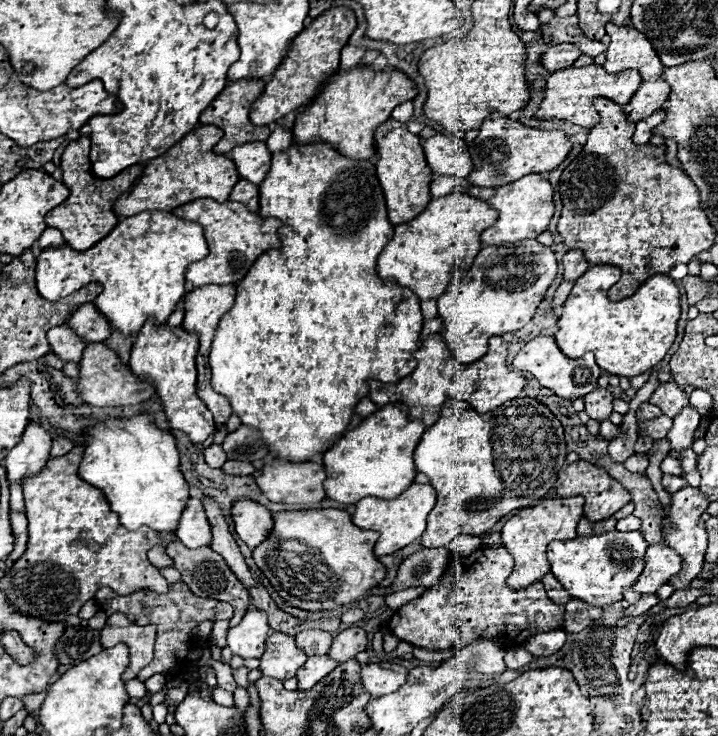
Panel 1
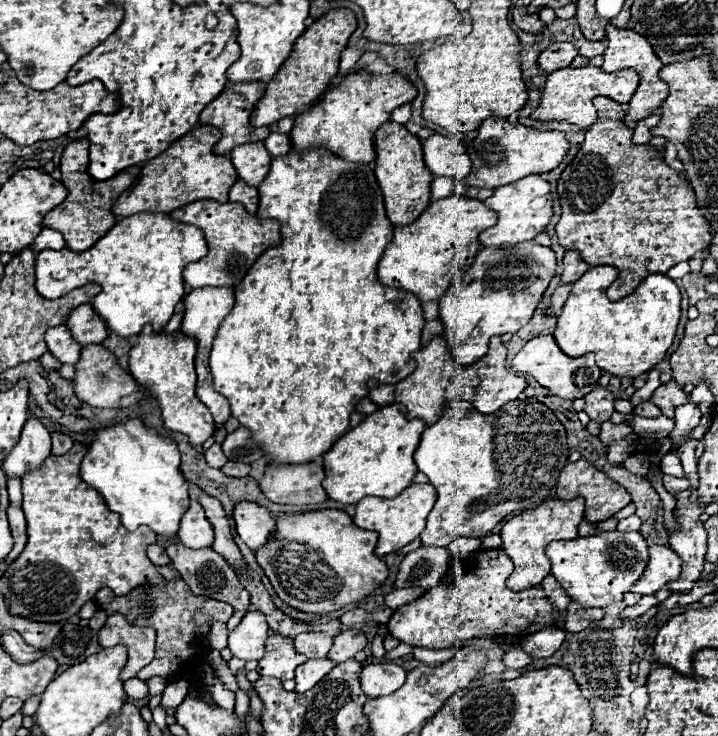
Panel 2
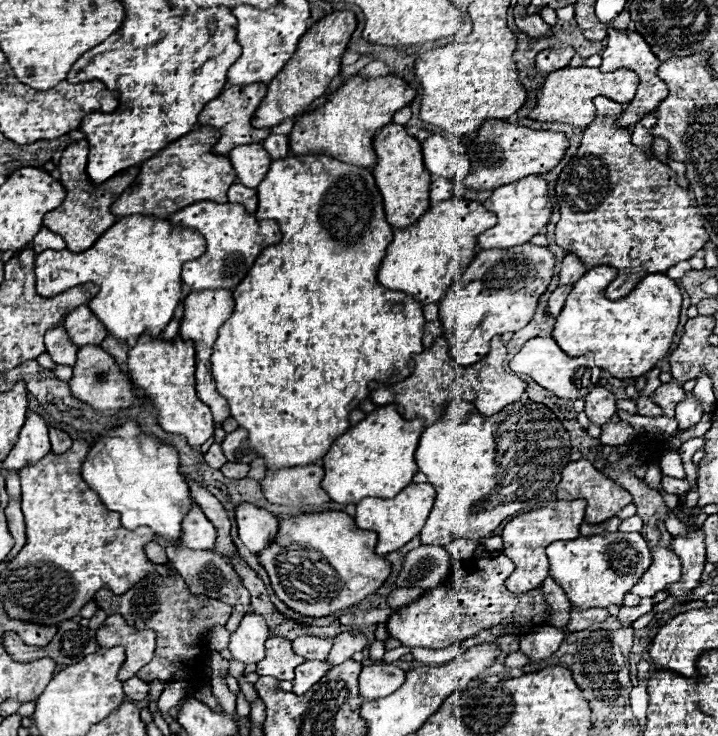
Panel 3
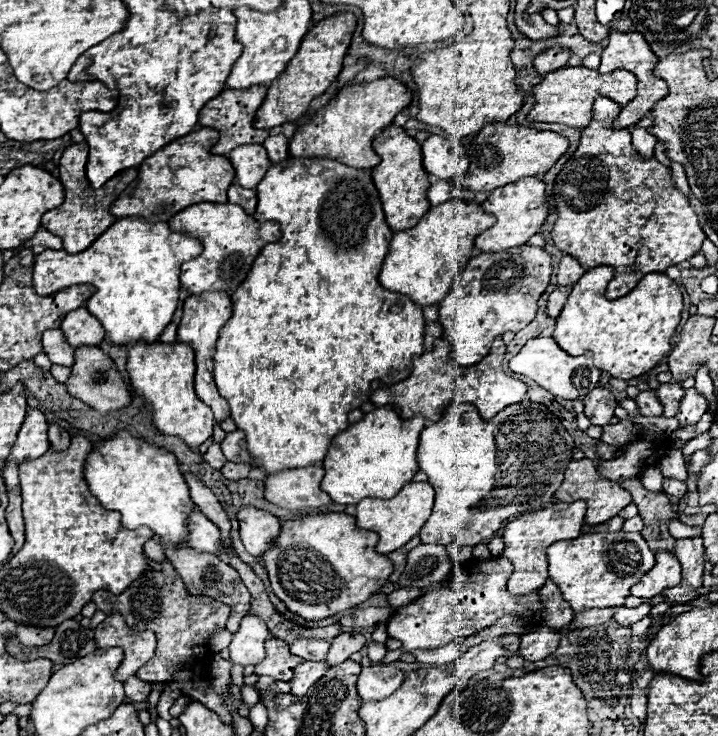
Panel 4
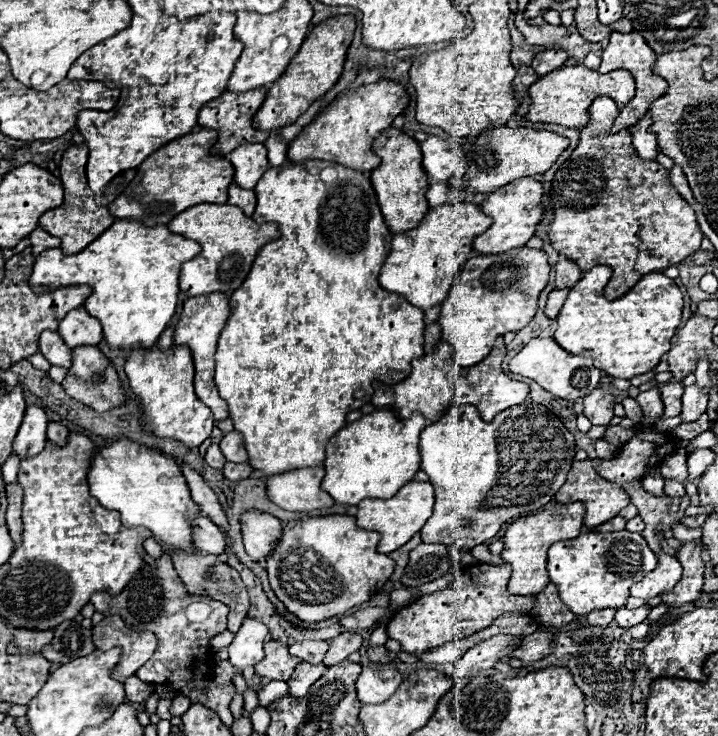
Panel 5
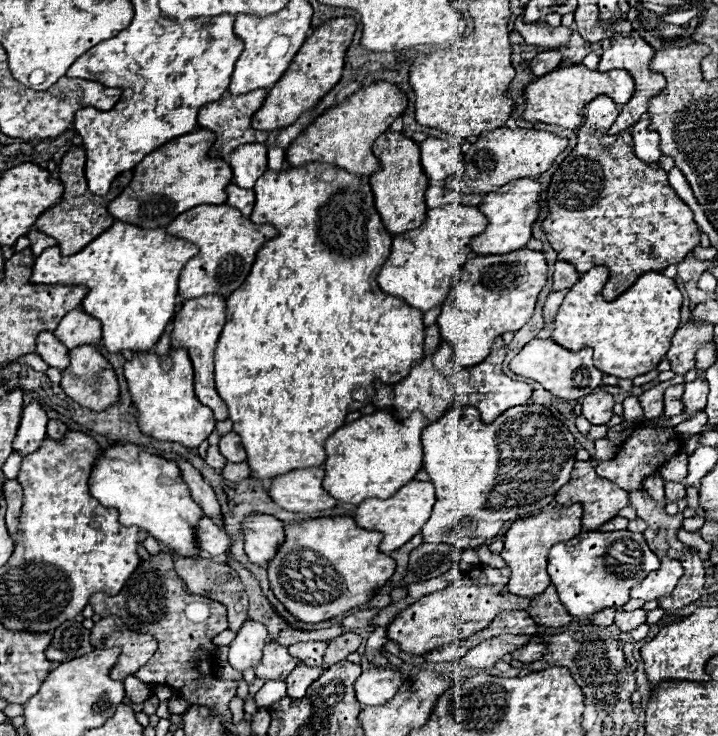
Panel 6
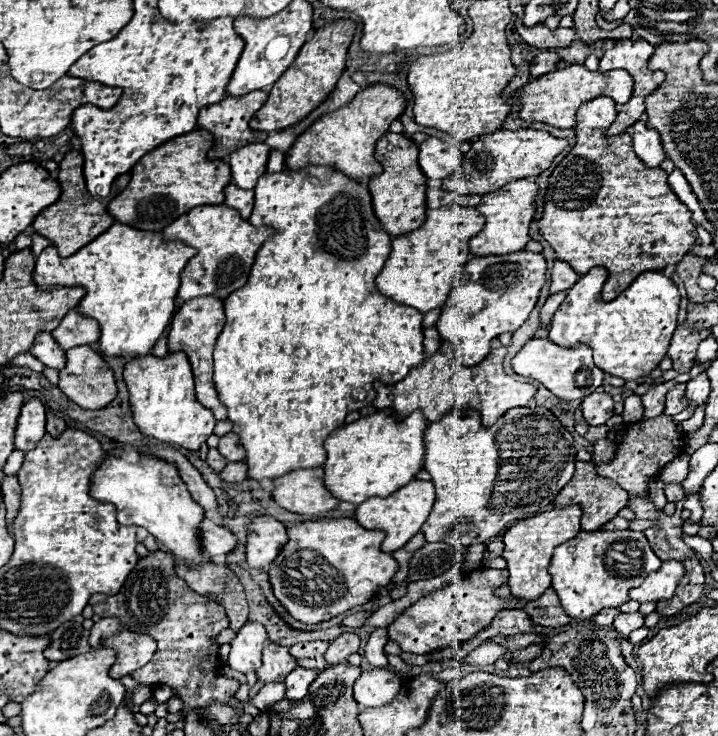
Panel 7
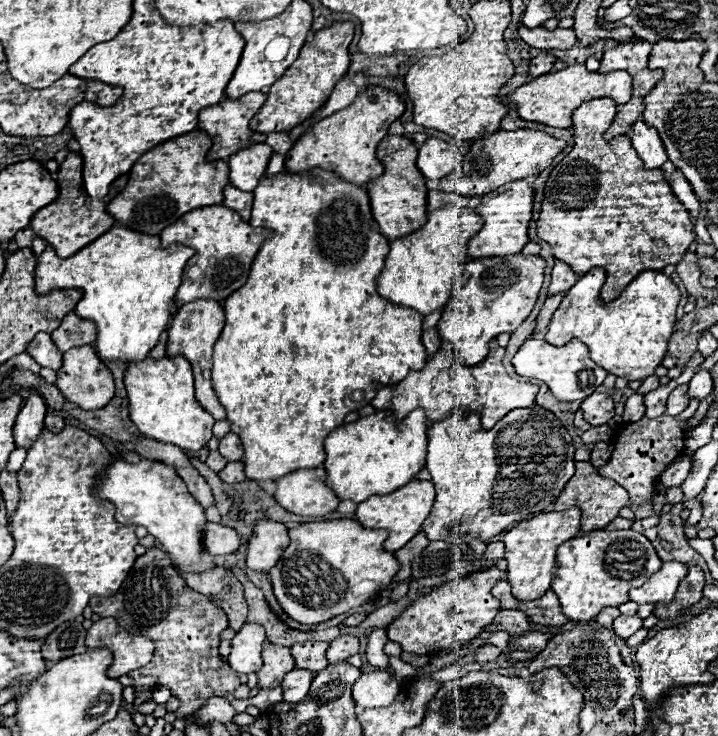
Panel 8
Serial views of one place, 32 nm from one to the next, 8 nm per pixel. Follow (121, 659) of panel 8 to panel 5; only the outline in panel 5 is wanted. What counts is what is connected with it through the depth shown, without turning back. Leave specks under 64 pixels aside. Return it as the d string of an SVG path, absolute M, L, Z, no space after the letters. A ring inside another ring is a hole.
M106 616L100 624L92 628L94 644L100 650L110 650L114 646L122 648L122 658L112 672L114 680L124 682L126 678L134 676L140 666L144 666L154 650L156 650L156 636L150 632L136 632L130 630L120 616Z

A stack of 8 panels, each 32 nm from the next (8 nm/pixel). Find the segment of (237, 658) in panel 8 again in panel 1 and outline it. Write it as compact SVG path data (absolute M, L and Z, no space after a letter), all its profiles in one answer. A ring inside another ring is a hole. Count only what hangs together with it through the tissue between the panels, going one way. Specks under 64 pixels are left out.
M248 608L242 622L228 630L228 648L240 658L262 658L268 630L266 614L262 614L262 610Z

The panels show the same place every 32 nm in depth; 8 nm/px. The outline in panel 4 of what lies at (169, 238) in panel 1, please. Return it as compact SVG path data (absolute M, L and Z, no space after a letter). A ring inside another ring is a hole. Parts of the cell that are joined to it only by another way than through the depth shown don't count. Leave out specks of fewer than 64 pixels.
M120 218L110 226L90 248L78 254L68 254L66 250L44 250L36 256L34 264L34 288L40 296L56 294L74 284L94 284L98 290L86 308L102 322L106 336L114 344L132 346L140 340L154 342L162 330L170 324L172 314L180 298L180 266L202 254L202 240L188 234L176 232L166 222L146 222L144 218Z

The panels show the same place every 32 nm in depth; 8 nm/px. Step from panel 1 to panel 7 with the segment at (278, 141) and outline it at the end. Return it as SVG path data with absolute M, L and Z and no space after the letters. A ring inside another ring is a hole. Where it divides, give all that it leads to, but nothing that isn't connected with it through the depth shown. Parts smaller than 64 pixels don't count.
M270 150L268 158L268 172L280 172L284 168L284 154L280 150Z

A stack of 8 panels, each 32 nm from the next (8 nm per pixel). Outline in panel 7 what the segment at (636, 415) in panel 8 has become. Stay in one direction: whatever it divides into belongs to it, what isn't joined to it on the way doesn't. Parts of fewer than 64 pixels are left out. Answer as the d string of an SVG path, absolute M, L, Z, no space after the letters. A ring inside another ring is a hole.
M628 396L624 400L624 422L640 422L644 418L644 408L640 402L640 396Z

